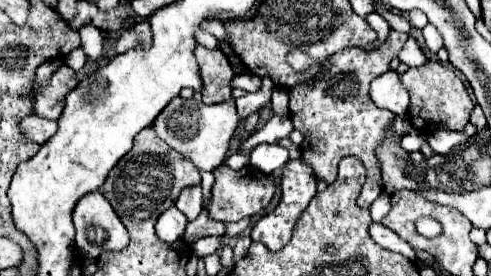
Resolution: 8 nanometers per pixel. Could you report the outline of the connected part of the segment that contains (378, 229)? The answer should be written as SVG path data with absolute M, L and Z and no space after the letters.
M372 222L370 224L370 234L372 234L372 238L380 244L380 246L384 246L384 248L388 248L388 250L394 250L394 252L400 252L400 254L406 254L408 256L408 260L416 260L416 254L414 254L414 250L412 250L412 246L408 246L404 240L400 240L394 232L390 232L386 226L382 226L382 224L378 224L378 222Z

